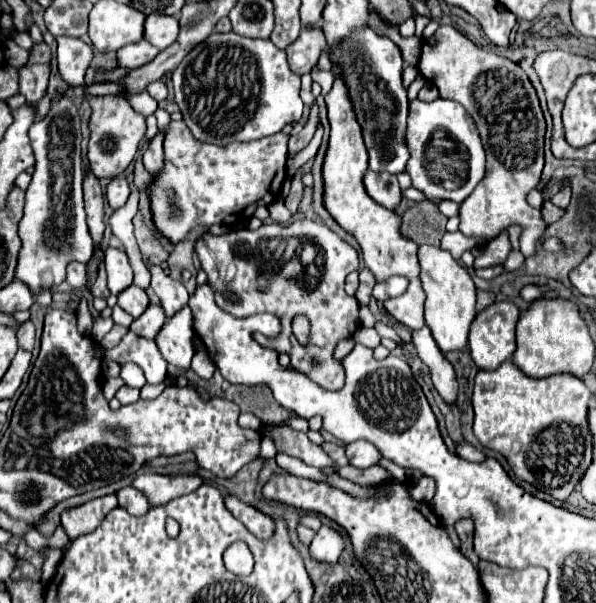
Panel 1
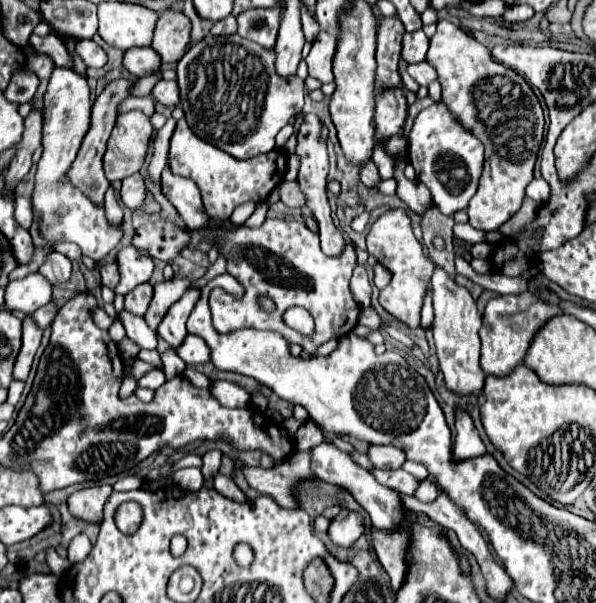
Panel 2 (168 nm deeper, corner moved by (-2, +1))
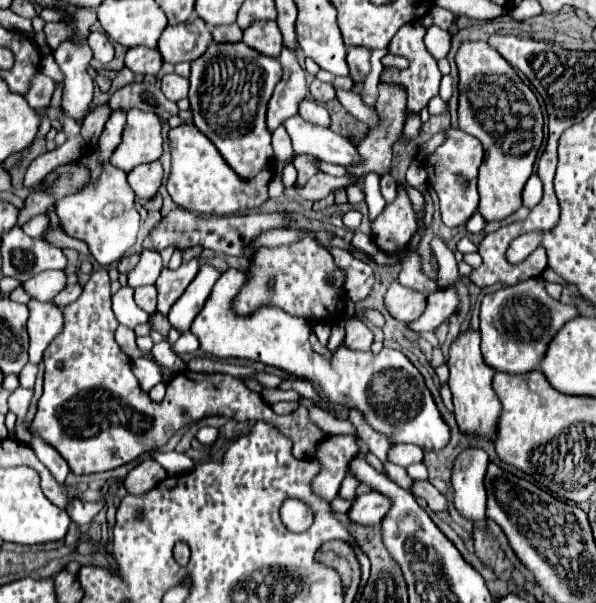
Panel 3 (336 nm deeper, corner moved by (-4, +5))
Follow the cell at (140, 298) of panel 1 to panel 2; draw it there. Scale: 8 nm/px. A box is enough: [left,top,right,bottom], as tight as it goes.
[124,283,152,315]

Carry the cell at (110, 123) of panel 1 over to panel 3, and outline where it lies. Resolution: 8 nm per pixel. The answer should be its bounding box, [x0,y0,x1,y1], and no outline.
[110,109,162,171]

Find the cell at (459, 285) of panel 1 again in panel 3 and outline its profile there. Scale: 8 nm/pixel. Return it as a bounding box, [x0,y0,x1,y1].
[448,331,502,441]

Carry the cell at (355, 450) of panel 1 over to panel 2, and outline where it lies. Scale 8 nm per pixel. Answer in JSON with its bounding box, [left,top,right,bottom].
[368,445,406,469]

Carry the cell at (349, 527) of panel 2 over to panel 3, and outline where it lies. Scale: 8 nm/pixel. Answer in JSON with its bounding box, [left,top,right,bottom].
[350,491,392,525]

